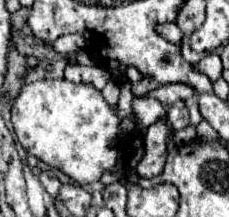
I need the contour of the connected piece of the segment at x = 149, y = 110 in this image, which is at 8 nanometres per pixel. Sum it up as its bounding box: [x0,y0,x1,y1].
[132,97,166,129]

